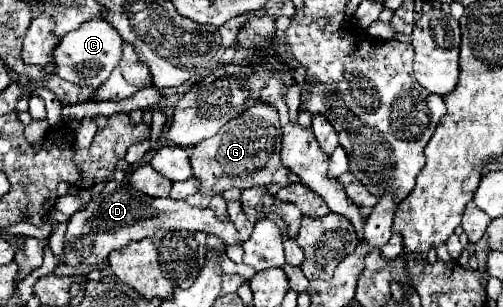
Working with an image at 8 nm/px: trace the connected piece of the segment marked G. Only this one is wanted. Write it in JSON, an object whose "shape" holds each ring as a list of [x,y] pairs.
{"shape":[[[256,102],[254,106],[244,110],[240,116],[230,120],[216,136],[192,146],[190,164],[194,176],[200,180],[200,192],[188,196],[186,202],[192,206],[206,208],[214,194],[230,188],[248,190],[260,186],[268,190],[268,194],[272,196],[278,190],[286,188],[290,184],[288,180],[290,170],[280,160],[280,138],[282,138],[282,128],[278,120],[278,110],[274,106]]]}

